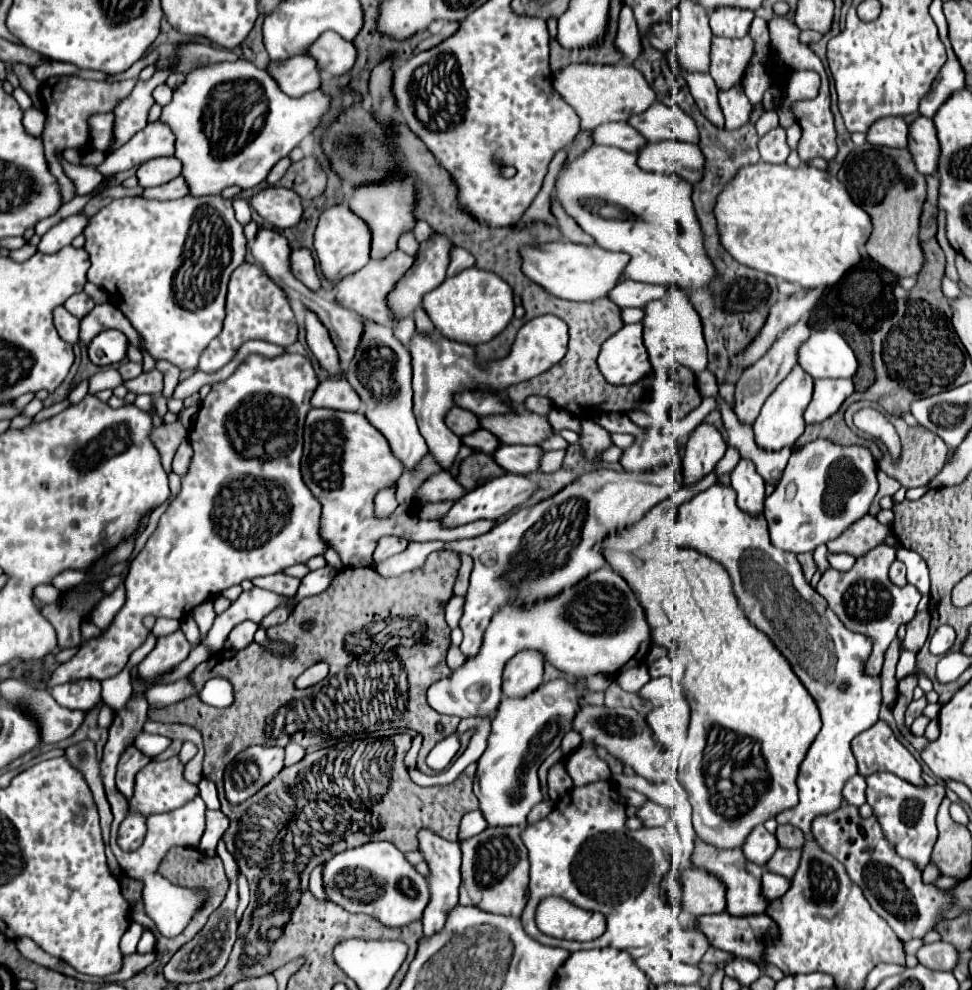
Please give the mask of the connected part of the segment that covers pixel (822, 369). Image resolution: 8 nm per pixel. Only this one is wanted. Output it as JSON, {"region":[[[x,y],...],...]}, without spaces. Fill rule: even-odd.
{"region":[[[833,325],[821,331],[813,331],[813,335],[805,343],[801,343],[797,363],[803,367],[805,373],[821,379],[851,379],[859,365],[855,353]]]}

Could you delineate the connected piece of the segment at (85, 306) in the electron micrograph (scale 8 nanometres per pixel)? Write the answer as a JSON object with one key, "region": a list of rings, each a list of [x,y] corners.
{"region":[[[81,291],[81,293],[77,293],[65,301],[65,309],[71,315],[75,315],[77,319],[83,319],[93,309],[93,299],[85,291]]]}

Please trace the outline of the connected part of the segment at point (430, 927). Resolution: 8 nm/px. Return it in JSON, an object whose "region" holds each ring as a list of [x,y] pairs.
{"region":[[[421,829],[417,837],[419,837],[419,851],[421,851],[425,863],[429,865],[427,883],[429,883],[431,899],[429,899],[429,903],[427,903],[425,911],[423,911],[423,919],[421,919],[421,923],[423,923],[423,933],[429,937],[429,935],[437,933],[439,929],[443,929],[447,913],[449,913],[449,911],[457,905],[457,901],[459,901],[461,849],[459,849],[459,843],[451,843],[451,841],[439,837],[437,833],[433,833],[431,829]]]}

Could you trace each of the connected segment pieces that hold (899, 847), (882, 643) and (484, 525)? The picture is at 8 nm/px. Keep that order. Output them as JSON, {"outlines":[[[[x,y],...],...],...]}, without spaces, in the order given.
{"outlines":[[[[873,773],[867,777],[867,803],[871,805],[873,815],[879,819],[885,839],[893,843],[897,855],[913,861],[919,871],[923,871],[925,865],[929,863],[933,843],[937,841],[935,817],[943,797],[945,797],[943,785],[915,787],[893,773]]],[[[877,545],[873,551],[859,557],[855,565],[845,573],[837,569],[827,569],[815,587],[817,593],[829,603],[833,613],[841,619],[841,623],[849,627],[849,631],[857,631],[873,639],[873,651],[865,661],[867,675],[881,673],[885,649],[895,639],[899,625],[909,623],[915,617],[917,603],[921,601],[921,593],[913,585],[907,585],[901,589],[889,581],[887,569],[893,561],[895,561],[895,547]]],[[[311,409],[305,421],[305,449],[301,459],[305,485],[323,505],[321,537],[339,551],[345,567],[369,567],[377,541],[385,535],[405,537],[407,541],[455,541],[487,533],[495,523],[489,519],[473,521],[455,529],[443,529],[439,521],[423,521],[411,511],[394,512],[392,520],[379,520],[373,513],[373,497],[383,487],[393,485],[403,465],[393,453],[385,437],[363,417],[363,413],[345,413],[333,409]]]]}

